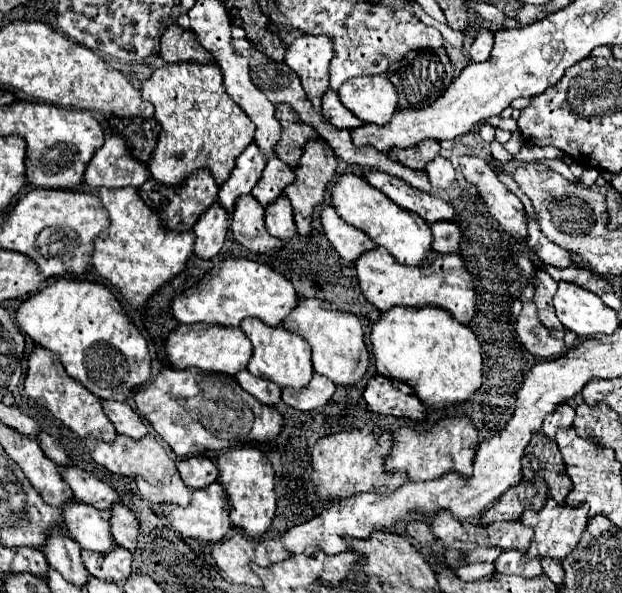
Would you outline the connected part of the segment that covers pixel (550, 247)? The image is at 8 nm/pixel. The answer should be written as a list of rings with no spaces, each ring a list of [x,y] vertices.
[[[529,217],[529,243],[531,243],[531,249],[539,255],[539,259],[543,263],[549,263],[555,267],[571,267],[573,265],[573,253],[561,249],[553,241],[549,241],[541,233],[537,221],[533,221],[531,217]]]

